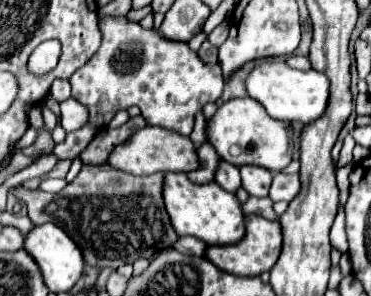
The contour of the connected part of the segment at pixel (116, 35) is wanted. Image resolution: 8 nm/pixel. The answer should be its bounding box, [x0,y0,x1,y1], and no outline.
[53,17,223,159]

